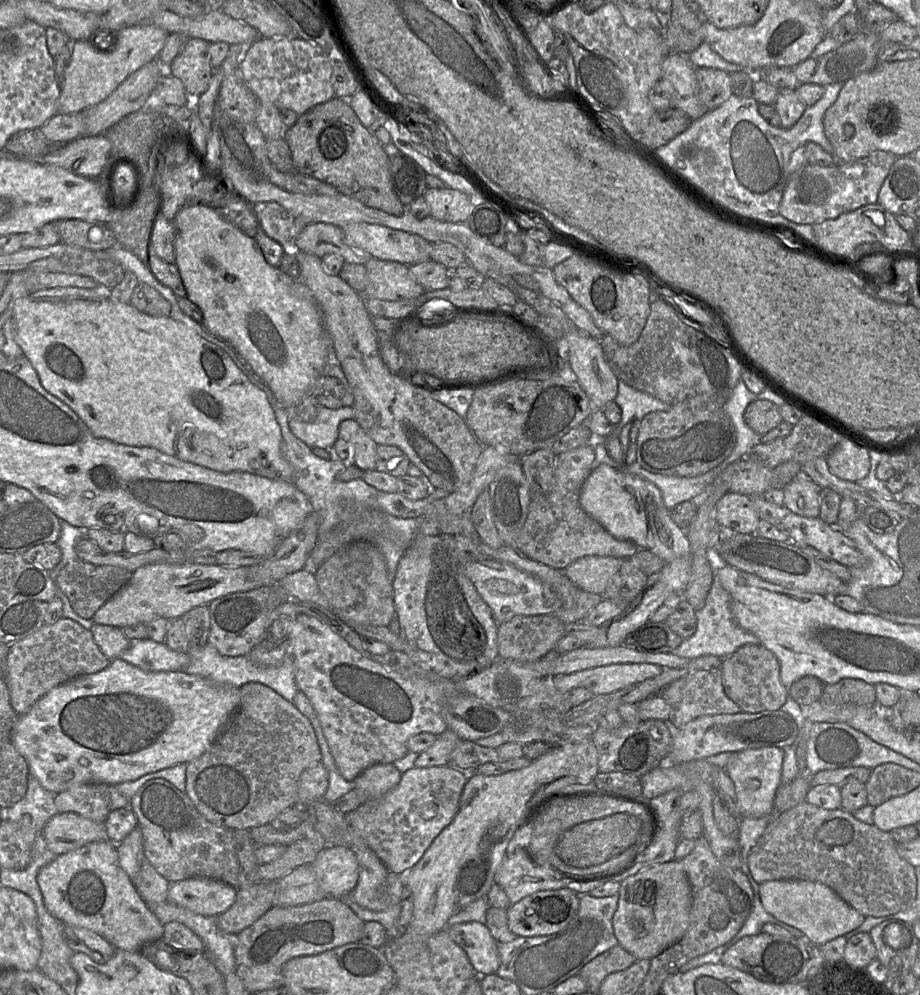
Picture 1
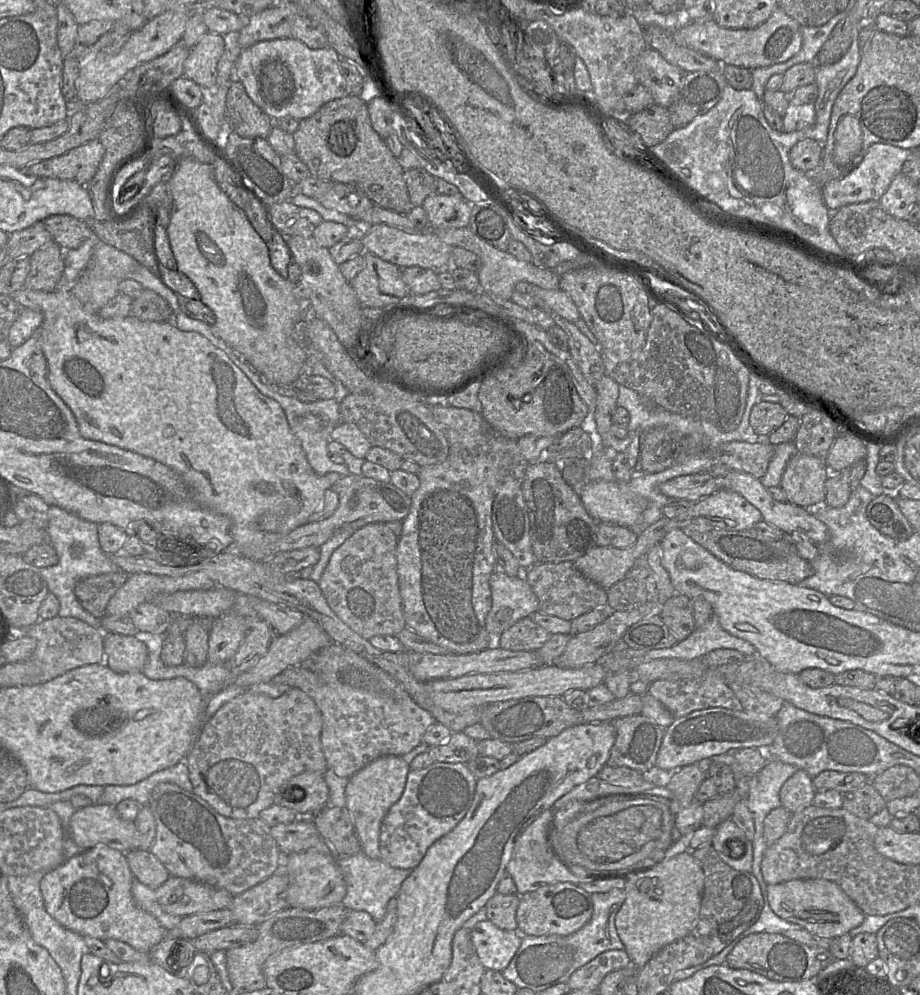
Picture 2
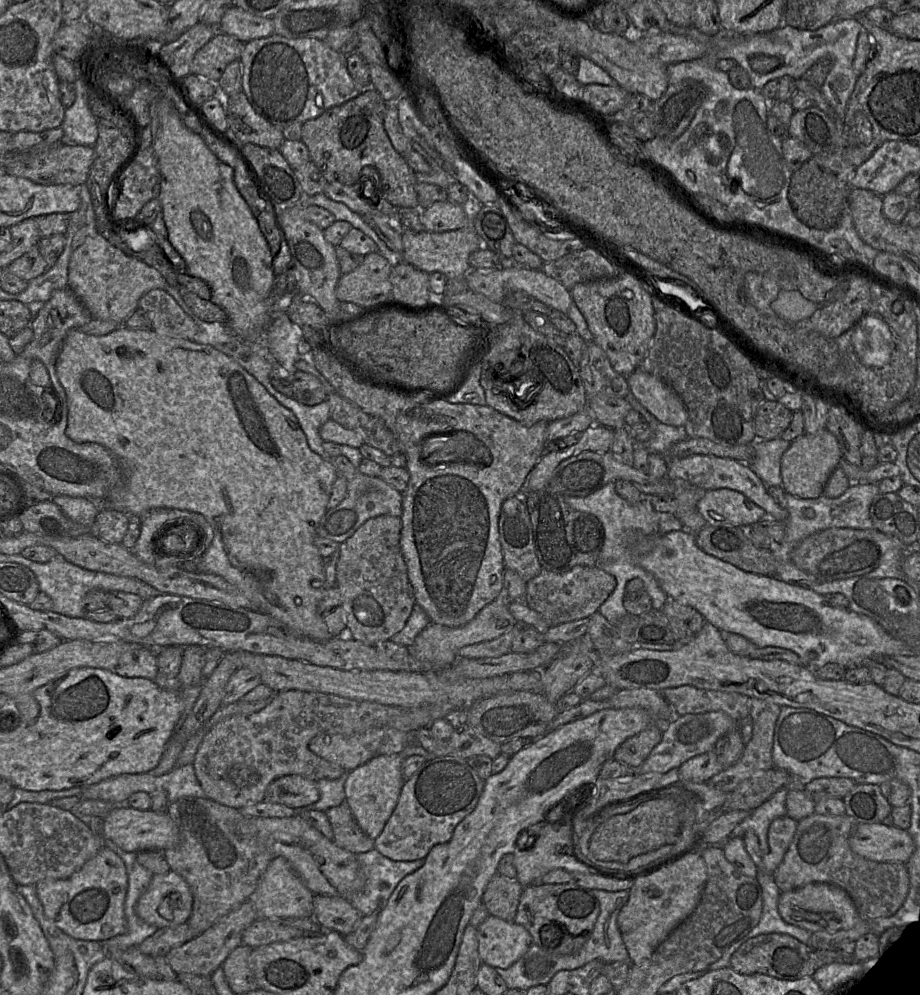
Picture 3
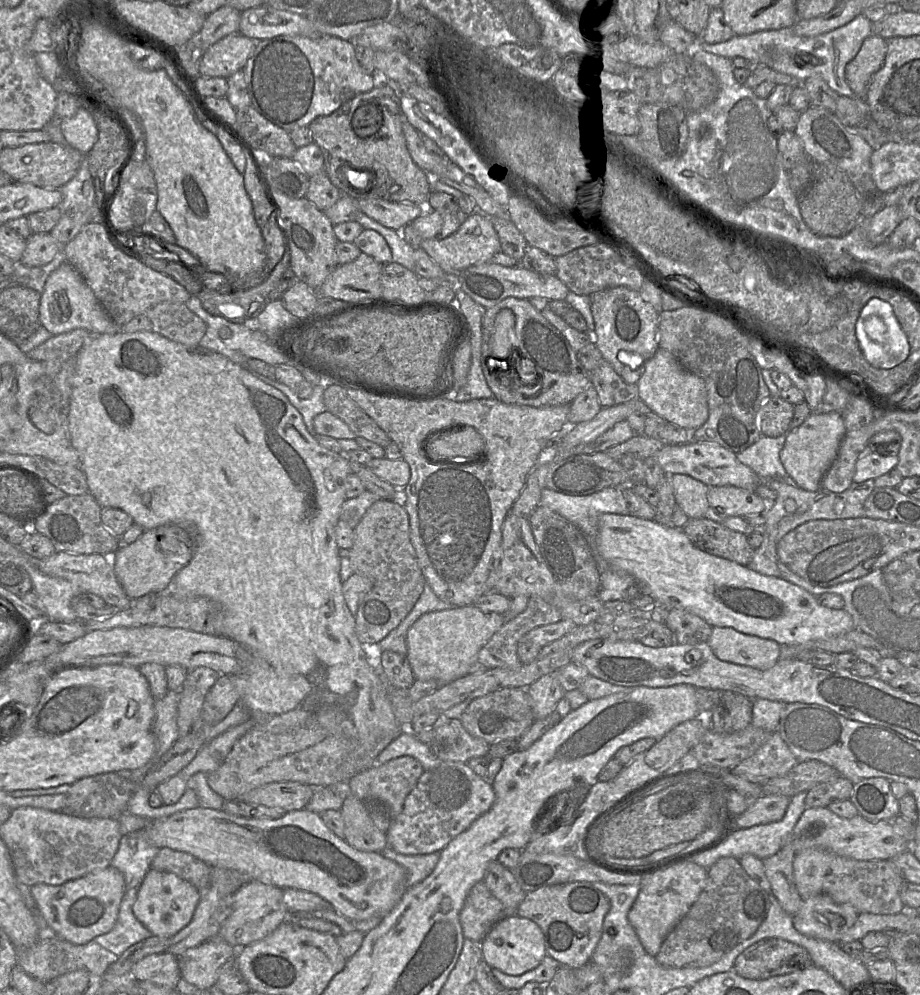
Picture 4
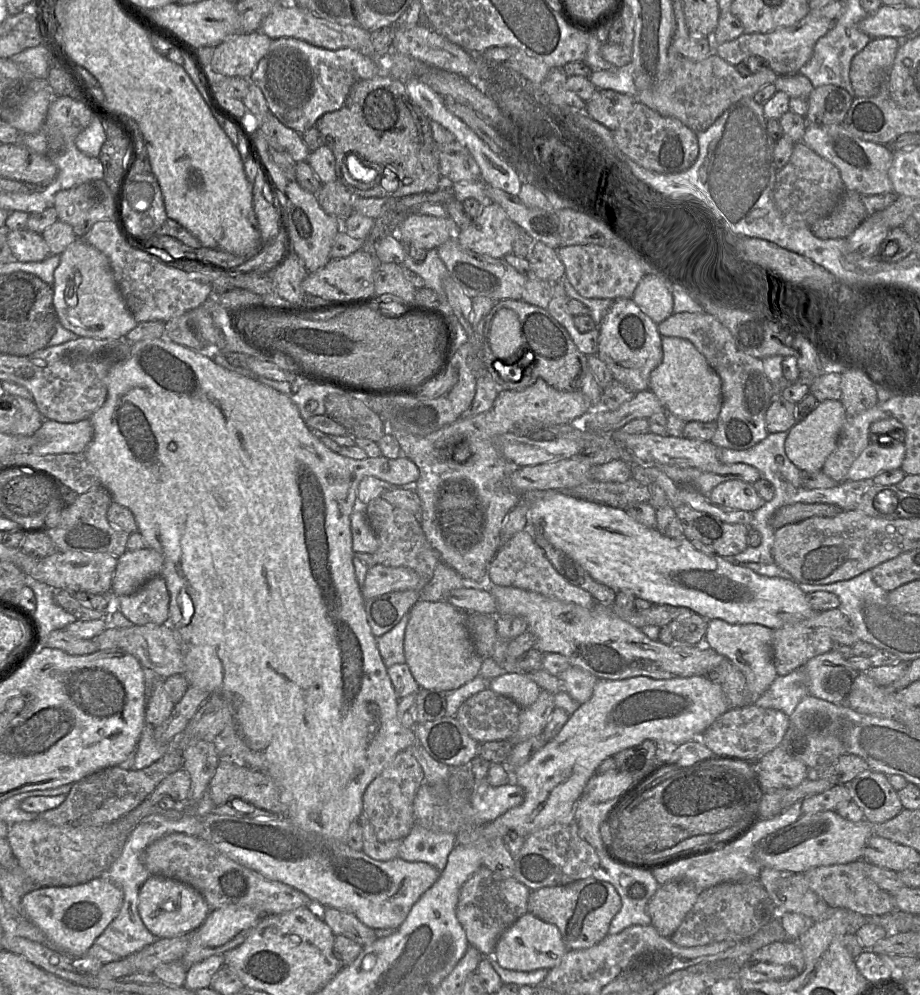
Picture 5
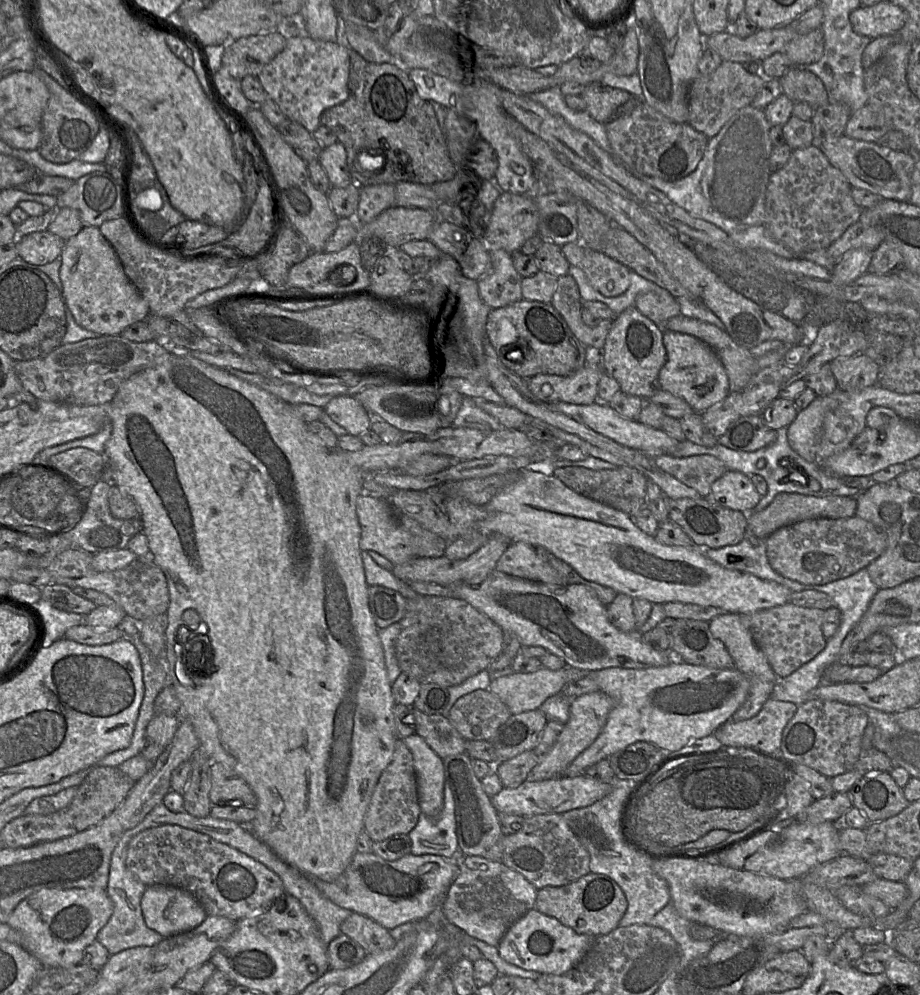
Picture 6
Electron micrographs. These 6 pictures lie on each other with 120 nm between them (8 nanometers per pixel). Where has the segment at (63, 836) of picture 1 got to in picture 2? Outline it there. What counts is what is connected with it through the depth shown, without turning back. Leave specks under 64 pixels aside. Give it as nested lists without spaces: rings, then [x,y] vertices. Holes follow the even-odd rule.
[[[108,804],[77,809],[70,818],[66,833],[83,851],[106,845],[128,853],[140,846],[134,822],[123,820],[115,807]]]

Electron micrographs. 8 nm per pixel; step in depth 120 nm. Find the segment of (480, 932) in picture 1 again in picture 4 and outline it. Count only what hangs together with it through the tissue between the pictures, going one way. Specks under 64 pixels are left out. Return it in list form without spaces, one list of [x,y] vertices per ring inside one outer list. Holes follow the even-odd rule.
[[[516,914],[506,916],[489,931],[481,944],[483,960],[492,968],[505,974],[521,975],[536,968],[546,954],[540,927],[528,918]]]

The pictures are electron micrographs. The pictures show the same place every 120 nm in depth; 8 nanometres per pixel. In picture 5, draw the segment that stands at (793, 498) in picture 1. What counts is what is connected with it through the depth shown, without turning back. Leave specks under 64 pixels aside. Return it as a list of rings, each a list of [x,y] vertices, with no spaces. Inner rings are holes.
[[[825,400],[787,433],[784,450],[787,458],[801,471],[814,473],[822,470],[827,457],[834,451],[846,419],[846,412],[840,400]]]

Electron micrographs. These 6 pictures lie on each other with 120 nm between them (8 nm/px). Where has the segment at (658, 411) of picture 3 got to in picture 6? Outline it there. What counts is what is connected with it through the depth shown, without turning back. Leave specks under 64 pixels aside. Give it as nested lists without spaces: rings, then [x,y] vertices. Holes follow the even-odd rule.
[[[664,330],[663,344],[667,359],[658,375],[661,390],[684,399],[695,413],[700,414],[729,395],[729,381],[724,366],[706,343],[689,334]]]

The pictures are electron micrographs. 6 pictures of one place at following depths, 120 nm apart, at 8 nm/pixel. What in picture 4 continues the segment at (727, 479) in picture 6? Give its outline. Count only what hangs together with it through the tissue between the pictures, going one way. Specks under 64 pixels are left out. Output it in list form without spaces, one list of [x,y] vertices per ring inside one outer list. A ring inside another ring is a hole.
[[[735,486],[709,487],[707,499],[709,510],[706,518],[717,523],[730,517],[761,515],[766,503],[755,492]]]

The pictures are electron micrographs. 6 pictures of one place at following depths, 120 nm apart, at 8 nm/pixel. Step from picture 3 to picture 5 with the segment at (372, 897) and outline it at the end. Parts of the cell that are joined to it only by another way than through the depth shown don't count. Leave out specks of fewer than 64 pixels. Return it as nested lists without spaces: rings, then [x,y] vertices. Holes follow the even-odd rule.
[[[415,824],[402,839],[398,857],[408,862],[425,862],[442,871],[456,844],[455,834],[434,832]]]

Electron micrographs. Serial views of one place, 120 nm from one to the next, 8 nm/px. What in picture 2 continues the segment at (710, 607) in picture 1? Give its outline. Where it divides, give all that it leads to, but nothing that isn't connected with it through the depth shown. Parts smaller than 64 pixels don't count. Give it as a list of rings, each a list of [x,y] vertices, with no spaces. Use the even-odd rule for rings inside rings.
[[[713,613],[705,624],[696,628],[685,640],[670,648],[648,650],[644,658],[639,661],[651,661],[657,658],[692,660],[718,649],[733,649],[745,657],[756,655],[756,649],[751,643],[724,630],[718,617]]]

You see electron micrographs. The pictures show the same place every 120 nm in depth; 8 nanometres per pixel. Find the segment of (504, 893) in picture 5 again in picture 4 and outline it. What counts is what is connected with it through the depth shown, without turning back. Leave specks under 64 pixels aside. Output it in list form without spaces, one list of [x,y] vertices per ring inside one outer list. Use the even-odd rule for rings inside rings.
[[[484,880],[476,883],[459,916],[464,938],[481,943],[493,926],[505,917],[503,904],[492,895]]]

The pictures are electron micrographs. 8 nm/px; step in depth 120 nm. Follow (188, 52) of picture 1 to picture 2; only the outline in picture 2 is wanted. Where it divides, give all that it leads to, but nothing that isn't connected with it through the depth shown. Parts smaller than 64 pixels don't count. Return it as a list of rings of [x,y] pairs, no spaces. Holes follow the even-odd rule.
[[[207,32],[194,45],[184,62],[183,77],[186,77],[202,88],[209,88],[216,83],[217,64],[225,46],[226,37]]]

